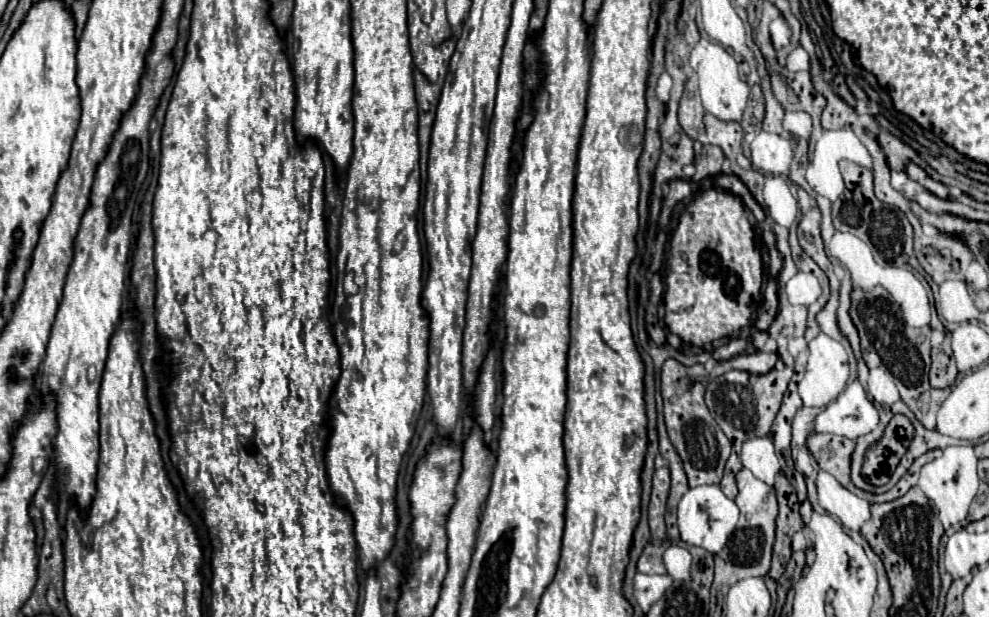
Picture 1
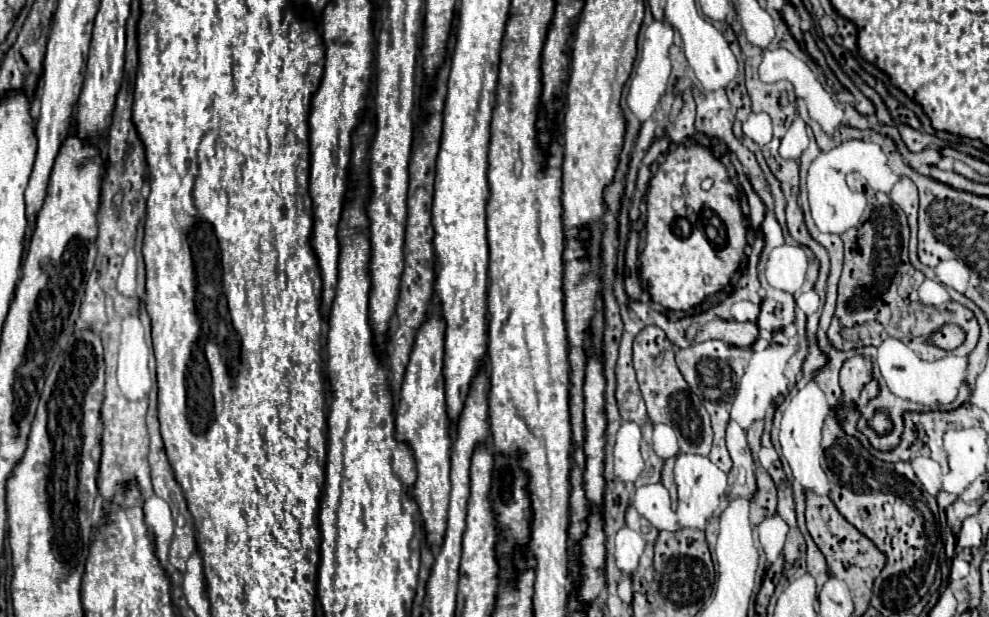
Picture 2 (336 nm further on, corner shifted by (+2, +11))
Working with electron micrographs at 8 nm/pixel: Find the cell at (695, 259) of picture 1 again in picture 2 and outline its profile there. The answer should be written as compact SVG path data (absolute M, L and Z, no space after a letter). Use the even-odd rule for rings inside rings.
M680 144L666 156L666 162L660 164L658 172L652 176L646 204L646 246L640 256L640 278L642 286L650 292L652 302L662 304L666 310L690 310L700 306L708 296L722 292L738 270L748 246L748 228L740 210L738 190L732 184L724 164L702 146L686 148ZM706 178L714 180L710 190L702 190L702 182Z

